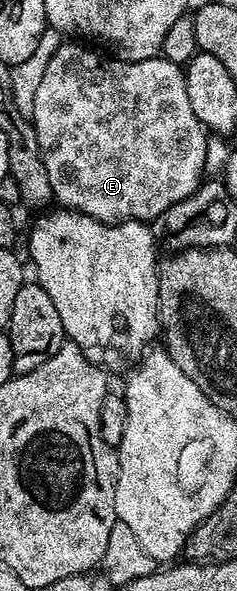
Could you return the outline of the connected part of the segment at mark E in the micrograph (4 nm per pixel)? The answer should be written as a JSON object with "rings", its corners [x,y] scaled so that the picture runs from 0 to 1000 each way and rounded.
{"rings":[[[266,71],[249,83],[207,98],[207,112],[190,112],[190,125],[156,151],[156,161],[139,166],[139,193],[127,205],[148,212],[156,240],[173,247],[173,261],[190,274],[190,289],[207,294],[207,315],[215,330],[262,350],[359,362],[397,372],[422,372],[447,379],[519,379],[532,372],[599,372],[633,376],[654,372],[713,349],[797,335],[827,325],[865,298],[873,283],[873,240],[878,218],[814,193],[814,178],[797,174],[797,152],[781,146],[785,120],[759,110],[713,105],[684,91],[624,102],[511,102],[481,93],[430,95],[418,88],[380,88],[350,71]]]}

